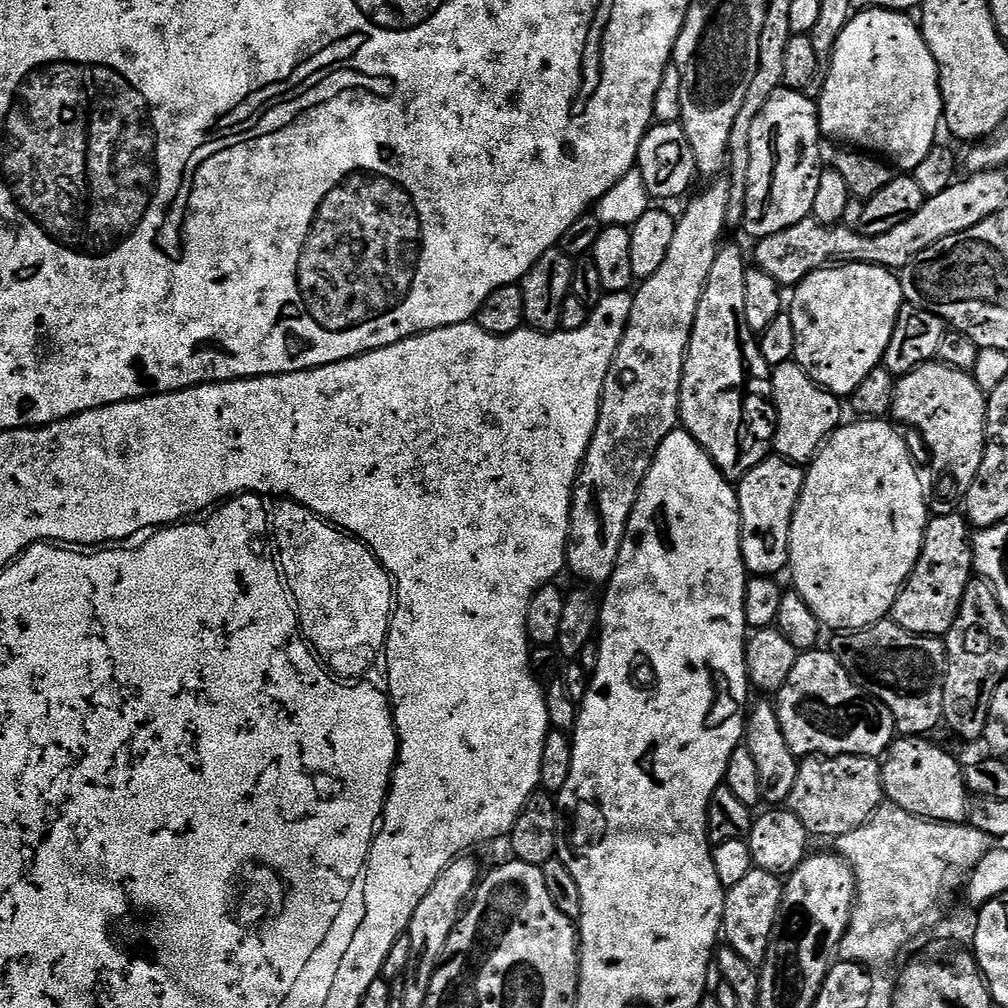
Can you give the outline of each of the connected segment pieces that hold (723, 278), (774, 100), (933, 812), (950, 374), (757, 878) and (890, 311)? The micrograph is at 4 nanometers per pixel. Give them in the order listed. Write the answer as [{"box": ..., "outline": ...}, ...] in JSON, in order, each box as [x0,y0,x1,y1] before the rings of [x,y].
[{"box":[680,243,776,482],"outline":[[[725,243],[710,266],[698,314],[694,318],[688,350],[684,354],[684,373],[680,387],[680,419],[683,431],[689,432],[706,450],[716,469],[730,482],[739,482],[754,466],[773,451],[776,426],[772,406],[772,368],[762,358],[757,337],[746,326],[746,263],[736,244]]]},{"box":[742,86,822,238],"outline":[[[782,86],[772,95],[770,102],[766,102],[766,106],[762,106],[762,114],[758,114],[758,118],[754,118],[754,126],[750,126],[750,170],[748,171],[746,206],[744,207],[744,222],[742,225],[742,231],[746,235],[752,236],[751,238],[773,236],[778,234],[778,230],[786,230],[790,226],[794,226],[798,222],[811,217],[812,207],[814,206],[814,194],[818,194],[818,178],[822,171],[822,165],[820,165],[820,140],[822,141],[822,133],[817,101],[811,100],[809,96],[805,96],[803,91]]]},{"box":[880,736,970,824],"outline":[[[910,736],[897,739],[888,749],[880,769],[885,797],[923,820],[963,824],[968,819],[970,803],[970,793],[964,785],[964,768],[946,749],[930,741],[928,738]]]},{"box":[891,362,988,516],"outline":[[[939,362],[919,364],[913,372],[907,372],[895,383],[891,415],[897,416],[895,419],[901,425],[909,424],[924,439],[937,474],[944,476],[940,488],[933,492],[931,489],[931,515],[941,516],[957,511],[978,474],[978,466],[982,466],[986,443],[984,423],[988,409],[987,395],[980,389],[972,373],[954,370]]]},{"box":[723,866,785,966],"outline":[[[753,866],[750,874],[746,874],[742,882],[738,882],[738,886],[725,891],[723,939],[727,947],[732,948],[735,954],[753,966],[763,964],[766,958],[766,950],[770,946],[770,934],[774,930],[774,922],[782,906],[784,886],[785,881],[781,877]]]},{"box":[790,264,906,398],"outline":[[[842,264],[839,266],[829,266],[820,268],[816,272],[809,274],[802,283],[795,285],[792,300],[796,305],[791,305],[790,315],[794,322],[794,342],[796,343],[795,363],[802,366],[802,370],[806,370],[806,374],[815,384],[825,388],[827,392],[833,392],[835,396],[841,398],[851,397],[852,392],[862,385],[866,376],[875,368],[881,367],[884,355],[886,354],[886,346],[890,346],[890,334],[894,334],[894,322],[898,322],[898,314],[900,307],[906,303],[904,299],[904,291],[900,285],[900,277],[895,271],[887,268],[879,268],[876,264]]]}]

